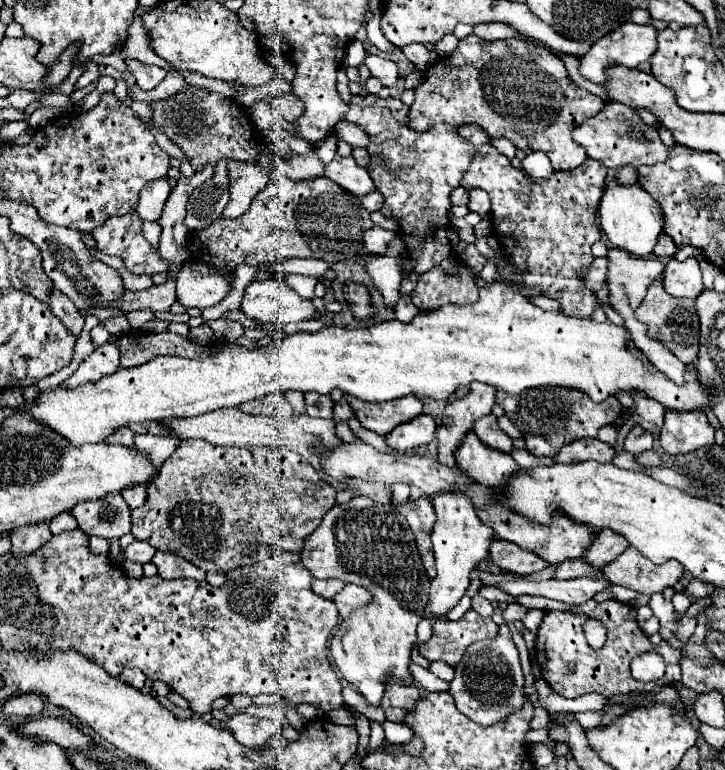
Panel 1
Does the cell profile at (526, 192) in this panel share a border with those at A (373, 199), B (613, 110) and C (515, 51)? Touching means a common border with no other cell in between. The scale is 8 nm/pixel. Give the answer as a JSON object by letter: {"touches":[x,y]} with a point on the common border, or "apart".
{"A":"apart","B":{"touches":[601,162]},"C":{"touches":[480,126]}}

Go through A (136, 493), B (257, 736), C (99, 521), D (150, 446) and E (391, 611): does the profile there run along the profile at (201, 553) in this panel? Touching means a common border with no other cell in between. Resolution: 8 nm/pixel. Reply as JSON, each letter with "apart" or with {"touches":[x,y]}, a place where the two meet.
{"A":{"touches":[145,499]},"B":"apart","C":{"touches":[131,521]},"D":{"touches":[169,456]},"E":{"touches":[315,529]}}

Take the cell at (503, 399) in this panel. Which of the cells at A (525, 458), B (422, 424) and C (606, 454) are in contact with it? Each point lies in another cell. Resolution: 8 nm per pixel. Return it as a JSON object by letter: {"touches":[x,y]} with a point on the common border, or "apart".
{"A":{"touches":[537,455]},"B":"apart","C":{"touches":[573,441]}}

